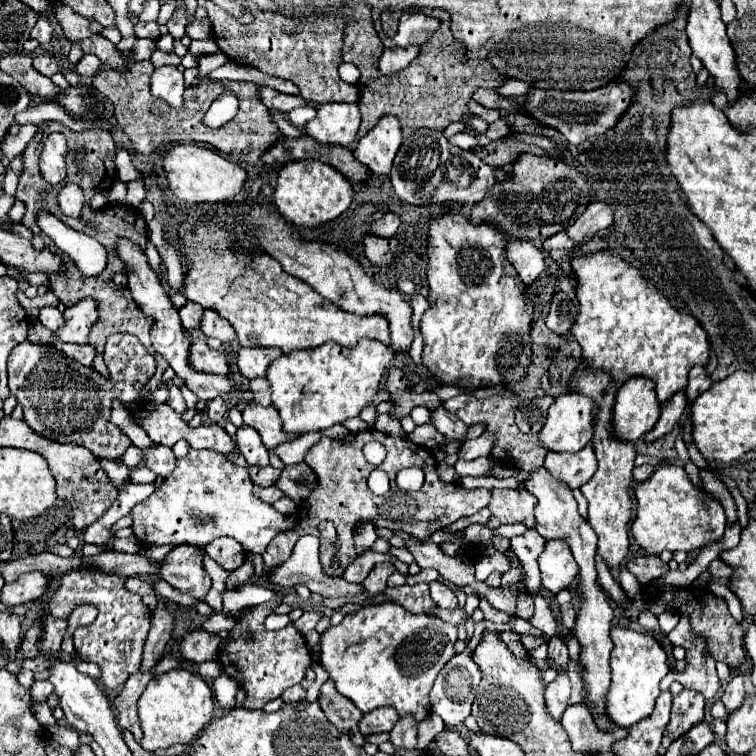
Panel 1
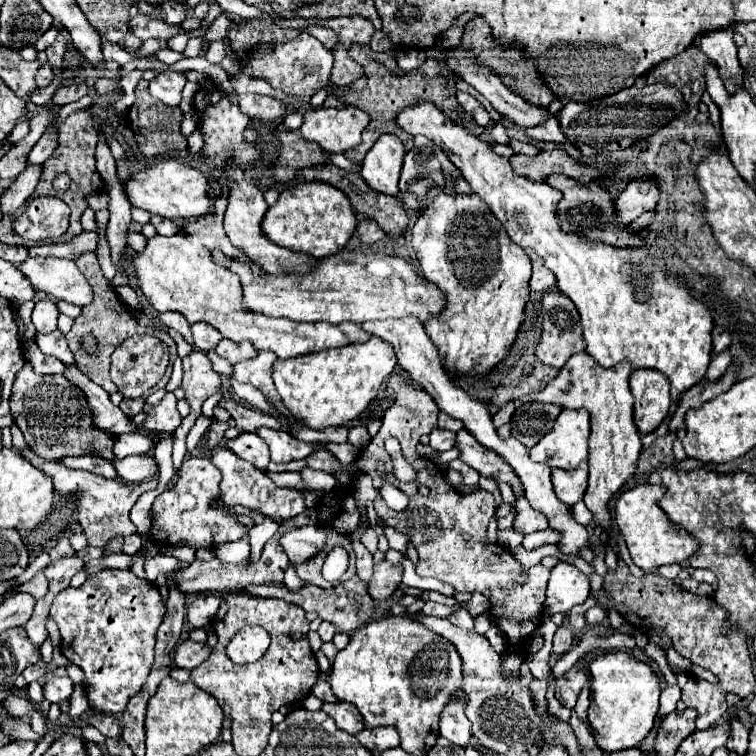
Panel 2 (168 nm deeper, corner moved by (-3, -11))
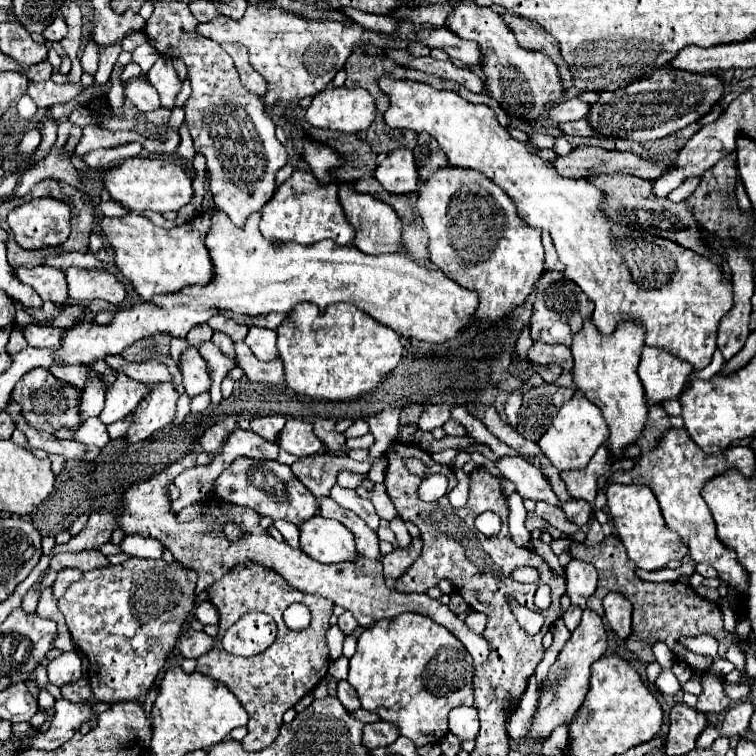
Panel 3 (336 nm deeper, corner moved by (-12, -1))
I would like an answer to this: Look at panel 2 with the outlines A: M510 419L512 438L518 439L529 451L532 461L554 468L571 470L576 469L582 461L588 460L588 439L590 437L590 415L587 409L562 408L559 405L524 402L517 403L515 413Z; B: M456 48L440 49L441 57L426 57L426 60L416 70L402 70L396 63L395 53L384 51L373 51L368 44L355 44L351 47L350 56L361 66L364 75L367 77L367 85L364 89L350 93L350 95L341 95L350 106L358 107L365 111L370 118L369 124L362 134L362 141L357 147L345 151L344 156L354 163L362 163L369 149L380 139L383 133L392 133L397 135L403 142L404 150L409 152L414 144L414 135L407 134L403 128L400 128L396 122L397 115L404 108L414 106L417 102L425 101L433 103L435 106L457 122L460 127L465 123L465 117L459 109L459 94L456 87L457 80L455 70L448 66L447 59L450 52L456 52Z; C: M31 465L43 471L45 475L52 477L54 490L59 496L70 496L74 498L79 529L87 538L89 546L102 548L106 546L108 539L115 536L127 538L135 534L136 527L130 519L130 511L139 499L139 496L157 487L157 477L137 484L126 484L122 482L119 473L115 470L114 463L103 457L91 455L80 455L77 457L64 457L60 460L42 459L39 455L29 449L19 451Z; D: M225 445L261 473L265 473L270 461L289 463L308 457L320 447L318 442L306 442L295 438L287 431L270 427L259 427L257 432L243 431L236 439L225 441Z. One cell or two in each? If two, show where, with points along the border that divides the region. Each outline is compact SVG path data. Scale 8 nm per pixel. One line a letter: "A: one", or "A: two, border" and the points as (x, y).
A: two, border (562, 408), (554, 419), (552, 426), (532, 447), (527, 449)
B: one
C: two, border (60, 459), (67, 466), (81, 468), (100, 476), (119, 480)
D: two, border (257, 432), (267, 445), (270, 460)

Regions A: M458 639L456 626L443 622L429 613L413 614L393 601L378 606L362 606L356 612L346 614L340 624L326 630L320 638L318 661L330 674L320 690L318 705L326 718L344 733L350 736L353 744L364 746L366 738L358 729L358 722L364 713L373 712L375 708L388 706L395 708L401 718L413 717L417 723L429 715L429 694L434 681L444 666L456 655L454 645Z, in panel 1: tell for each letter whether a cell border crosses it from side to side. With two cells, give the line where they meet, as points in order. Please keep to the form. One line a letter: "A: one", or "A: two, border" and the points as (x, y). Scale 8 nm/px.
A: two, border (331, 678), (334, 686), (363, 713)

